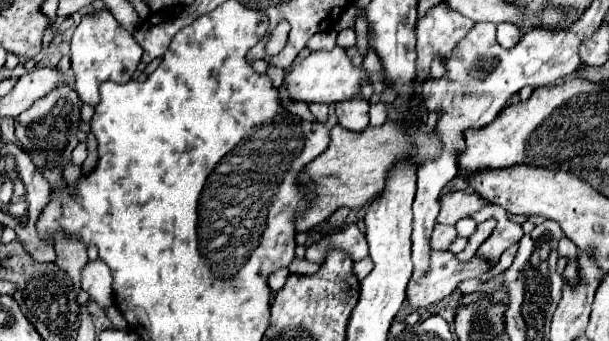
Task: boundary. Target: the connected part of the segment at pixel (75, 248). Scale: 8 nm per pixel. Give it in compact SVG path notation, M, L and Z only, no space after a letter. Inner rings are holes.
M58 238L58 242L56 242L56 246L54 246L54 250L56 250L56 266L60 268L60 270L64 270L70 278L72 278L72 282L74 282L74 292L78 294L80 290L82 290L82 286L80 286L80 276L82 276L82 270L84 270L84 266L86 266L86 262L88 262L88 256L86 256L86 248L76 240L76 238Z

